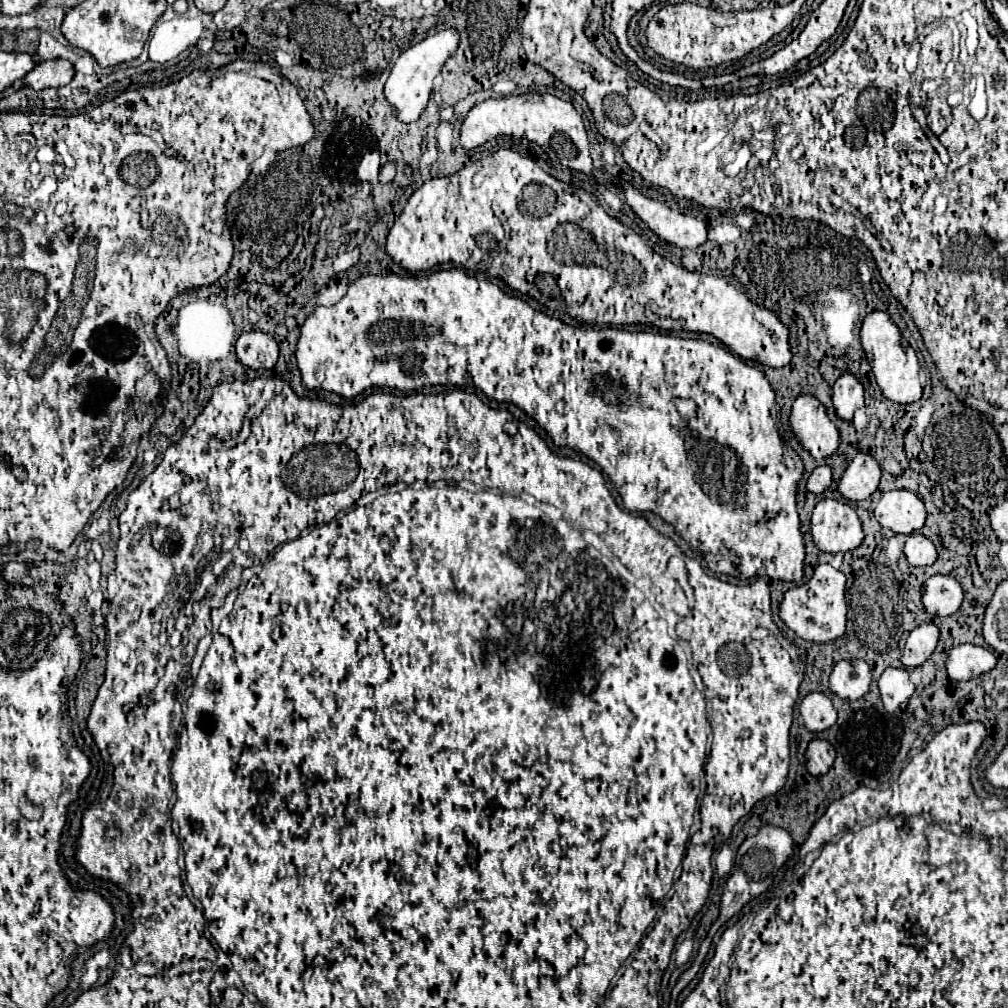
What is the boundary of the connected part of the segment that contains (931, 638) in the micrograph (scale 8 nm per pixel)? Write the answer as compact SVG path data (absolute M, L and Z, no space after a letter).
M935 624L917 626L907 638L903 658L901 658L903 666L905 668L921 666L933 654L937 642L939 642L939 628Z

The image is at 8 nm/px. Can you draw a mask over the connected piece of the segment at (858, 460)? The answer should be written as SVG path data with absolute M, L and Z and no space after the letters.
M861 452L847 466L837 490L841 492L841 496L845 496L851 502L867 500L877 492L879 480L881 480L879 462L871 454Z

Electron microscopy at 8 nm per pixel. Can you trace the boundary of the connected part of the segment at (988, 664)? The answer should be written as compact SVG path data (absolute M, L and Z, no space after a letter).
M959 644L949 652L947 658L947 672L953 680L971 680L985 672L991 672L995 666L995 652L975 644Z

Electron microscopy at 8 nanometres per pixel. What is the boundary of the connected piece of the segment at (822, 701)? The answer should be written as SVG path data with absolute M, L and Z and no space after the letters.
M823 692L807 694L799 704L799 714L811 732L823 732L837 722L837 710Z

